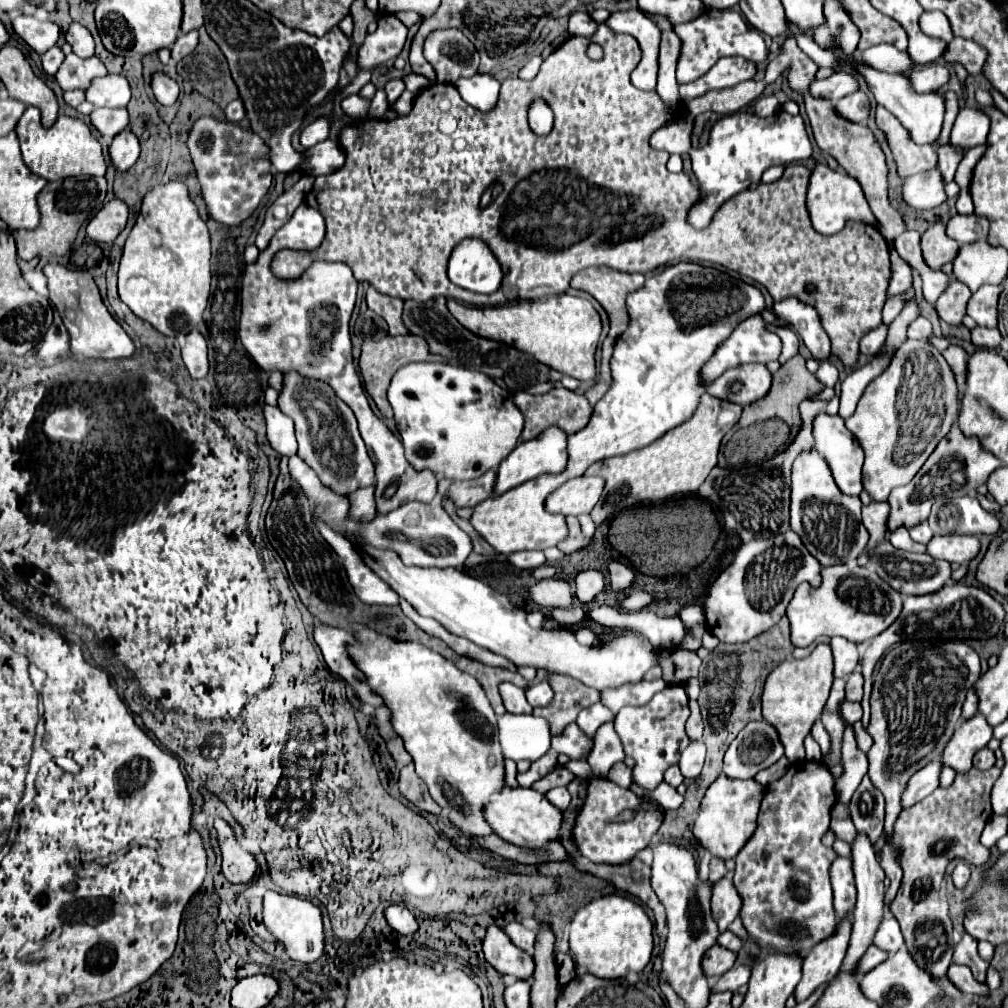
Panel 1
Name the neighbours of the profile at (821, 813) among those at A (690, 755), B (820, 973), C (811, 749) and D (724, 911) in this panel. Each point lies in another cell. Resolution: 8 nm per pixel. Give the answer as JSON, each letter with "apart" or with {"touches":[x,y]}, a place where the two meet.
{"A":"apart","B":{"touches":[822,940]},"C":{"touches":[813,761]},"D":{"touches":[740,896]}}

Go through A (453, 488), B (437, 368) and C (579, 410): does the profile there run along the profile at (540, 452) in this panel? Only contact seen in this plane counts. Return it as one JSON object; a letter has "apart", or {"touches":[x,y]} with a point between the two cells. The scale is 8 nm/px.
{"A":{"touches":[495,482]},"B":{"touches":[508,454]},"C":{"touches":[544,430]}}

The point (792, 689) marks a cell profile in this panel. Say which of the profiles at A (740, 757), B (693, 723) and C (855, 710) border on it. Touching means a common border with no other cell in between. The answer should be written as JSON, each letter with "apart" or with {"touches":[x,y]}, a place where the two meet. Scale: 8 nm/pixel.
{"A":{"touches":[777,733]},"B":"apart","C":"apart"}

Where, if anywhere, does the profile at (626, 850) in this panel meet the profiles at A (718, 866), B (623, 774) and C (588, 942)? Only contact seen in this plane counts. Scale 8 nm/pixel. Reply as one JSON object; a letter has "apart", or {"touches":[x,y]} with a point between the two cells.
{"A":"apart","B":{"touches":[616,783]},"C":"apart"}

